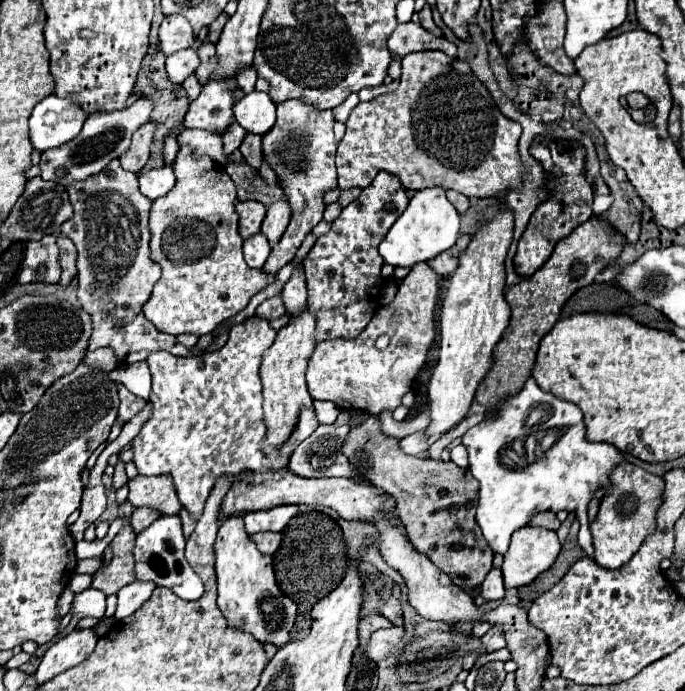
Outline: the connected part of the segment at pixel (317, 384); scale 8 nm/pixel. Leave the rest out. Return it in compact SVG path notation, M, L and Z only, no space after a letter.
M415 264L401 280L395 300L379 308L369 326L355 340L325 340L315 346L307 368L307 388L315 400L331 400L341 410L367 410L381 414L395 410L421 370L427 350L435 340L433 312L439 278L425 264Z

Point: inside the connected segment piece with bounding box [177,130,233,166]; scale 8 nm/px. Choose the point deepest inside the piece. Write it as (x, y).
(202, 143)

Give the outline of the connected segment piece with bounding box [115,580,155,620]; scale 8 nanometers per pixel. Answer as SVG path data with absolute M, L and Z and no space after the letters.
M135 580L131 584L127 584L125 588L119 590L117 598L117 612L115 612L115 618L117 620L123 620L127 616L131 616L137 608L141 608L141 604L145 600L151 598L151 592L155 590L155 584L153 582L143 582L143 580Z

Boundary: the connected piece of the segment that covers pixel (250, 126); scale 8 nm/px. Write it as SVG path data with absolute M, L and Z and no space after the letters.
M249 92L233 104L235 120L253 134L265 134L275 124L275 104L267 92Z

